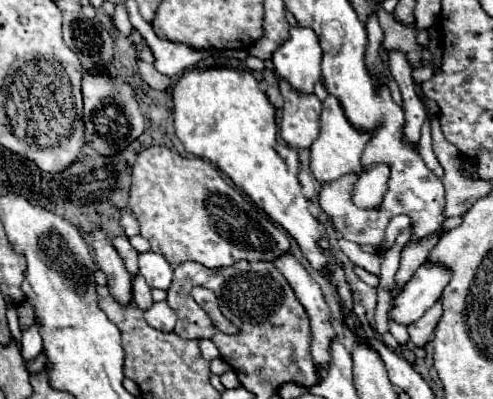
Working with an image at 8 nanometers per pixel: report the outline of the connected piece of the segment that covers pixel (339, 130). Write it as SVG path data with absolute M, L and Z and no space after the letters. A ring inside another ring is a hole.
M326 97L322 101L322 115L320 115L320 135L310 147L310 169L318 181L334 181L346 173L360 171L360 155L364 145L368 143L370 135L356 131L348 119L336 97Z

